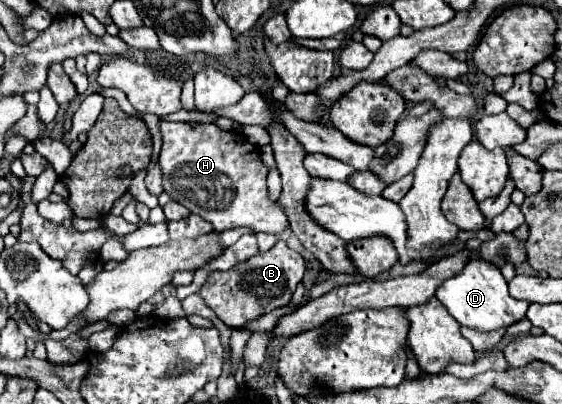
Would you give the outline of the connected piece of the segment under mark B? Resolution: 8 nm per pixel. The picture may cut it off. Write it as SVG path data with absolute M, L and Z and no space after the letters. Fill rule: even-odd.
M279 241L271 251L257 253L251 259L243 261L239 267L229 271L213 273L207 283L201 287L199 295L203 301L217 313L217 317L231 329L241 329L249 321L259 319L265 311L285 307L291 301L291 295L297 283L303 279L305 261L303 257Z

